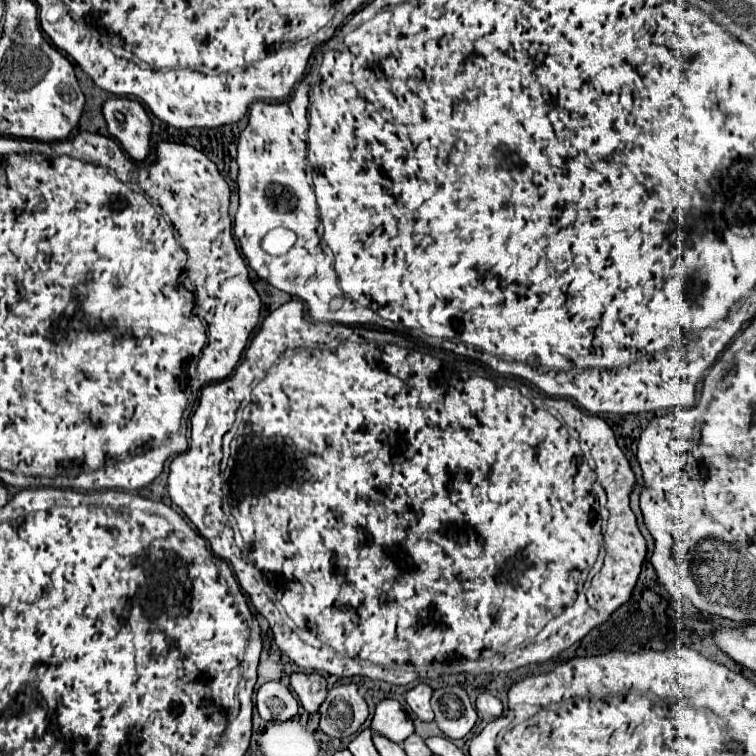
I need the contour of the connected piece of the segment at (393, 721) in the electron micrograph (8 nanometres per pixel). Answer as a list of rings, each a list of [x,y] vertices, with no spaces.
[[[381,700],[375,708],[375,716],[371,722],[371,732],[389,738],[395,744],[401,744],[407,736],[413,734],[413,722],[401,710],[397,700]]]

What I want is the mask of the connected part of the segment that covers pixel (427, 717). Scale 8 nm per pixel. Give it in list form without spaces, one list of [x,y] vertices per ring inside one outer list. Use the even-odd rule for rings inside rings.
[[[419,684],[419,686],[415,686],[413,690],[407,692],[407,704],[409,704],[409,708],[423,722],[431,722],[433,720],[433,710],[431,710],[431,704],[429,704],[431,694],[433,694],[433,690],[427,684]]]

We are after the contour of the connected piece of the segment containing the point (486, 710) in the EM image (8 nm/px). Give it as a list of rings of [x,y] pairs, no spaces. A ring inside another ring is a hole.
[[[487,692],[477,696],[475,706],[477,706],[477,712],[485,718],[497,718],[503,712],[503,704],[499,702],[499,698],[495,698],[493,694],[487,694]]]

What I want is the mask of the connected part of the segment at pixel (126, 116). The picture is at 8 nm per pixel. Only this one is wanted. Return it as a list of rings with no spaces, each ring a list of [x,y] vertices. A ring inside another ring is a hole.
[[[112,96],[103,104],[109,134],[135,160],[143,162],[151,152],[151,120],[146,108],[135,99]]]

